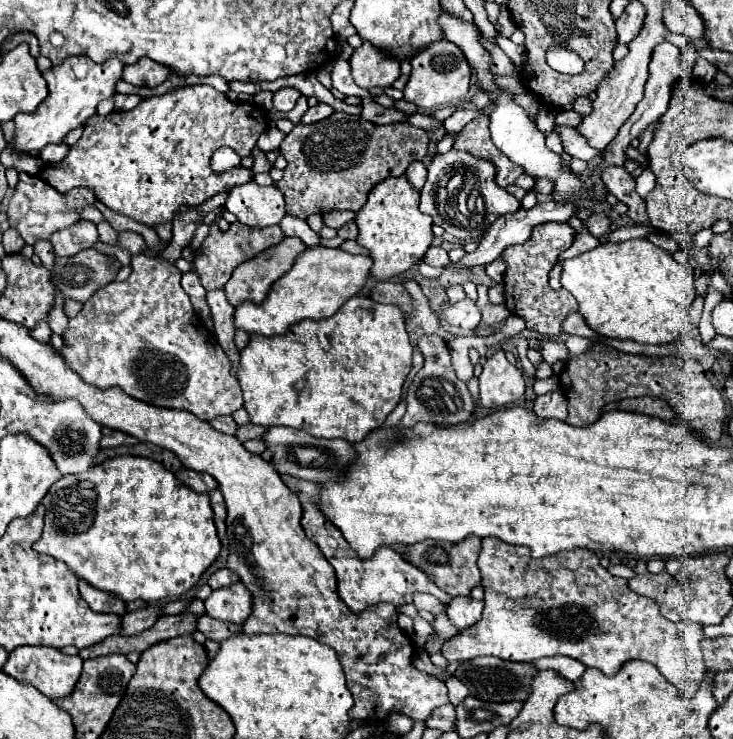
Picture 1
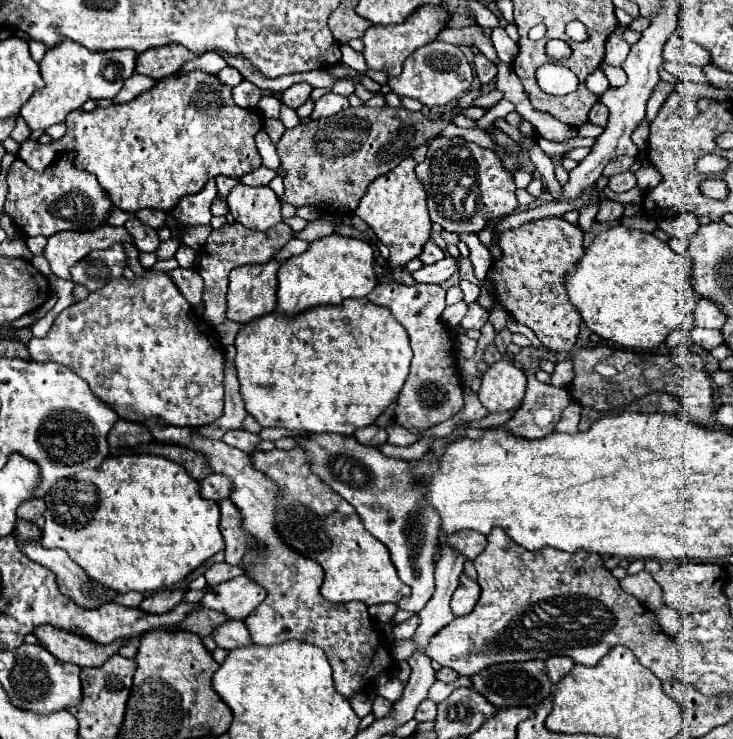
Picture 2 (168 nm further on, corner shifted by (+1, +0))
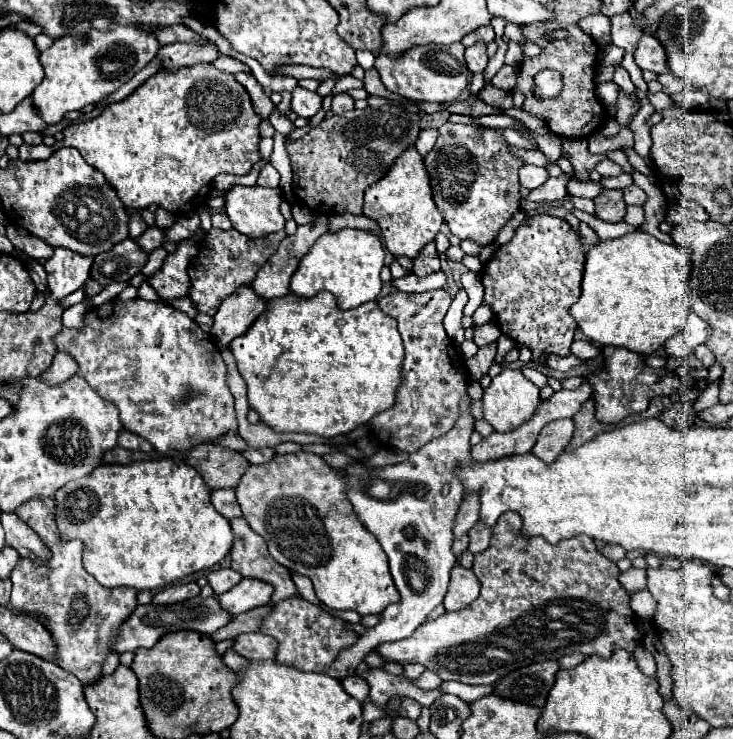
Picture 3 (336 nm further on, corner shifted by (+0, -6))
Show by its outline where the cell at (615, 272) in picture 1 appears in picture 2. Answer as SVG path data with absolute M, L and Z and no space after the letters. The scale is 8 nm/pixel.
M622 224L600 232L586 248L582 260L570 270L566 278L566 290L570 302L580 312L584 324L604 340L610 340L622 348L648 350L664 342L664 338L682 324L682 320L694 310L696 294L692 290L692 258L690 254L674 252L666 242L658 240L650 232L630 230Z

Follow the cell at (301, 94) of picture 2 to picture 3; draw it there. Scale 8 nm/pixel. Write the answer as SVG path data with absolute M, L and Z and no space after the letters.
M297 86L291 92L291 110L297 112L303 118L311 118L317 114L317 110L321 108L321 96L317 92L305 90L301 86Z

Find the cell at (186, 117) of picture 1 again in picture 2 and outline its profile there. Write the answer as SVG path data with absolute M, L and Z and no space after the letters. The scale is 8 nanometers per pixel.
M192 70L188 74L158 80L148 92L138 94L132 102L94 108L92 112L74 110L74 114L66 116L66 134L60 140L52 140L50 144L24 140L16 156L40 172L48 168L50 162L54 162L64 150L76 150L74 166L78 166L78 170L92 172L116 208L126 212L138 212L142 208L168 212L180 202L180 198L198 194L204 184L218 174L240 177L256 170L262 164L254 144L254 136L260 128L262 118L252 110L236 106L232 100L232 88L228 84L204 70Z

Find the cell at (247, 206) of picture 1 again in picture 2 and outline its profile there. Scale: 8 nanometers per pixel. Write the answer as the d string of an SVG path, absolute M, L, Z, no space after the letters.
M236 184L228 198L230 214L236 222L244 224L250 230L268 230L282 222L280 200L268 186L244 186Z

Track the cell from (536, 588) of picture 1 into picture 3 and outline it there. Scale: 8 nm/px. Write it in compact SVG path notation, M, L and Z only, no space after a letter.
M507 512L503 520L493 528L491 544L485 552L475 554L473 572L481 582L479 598L461 612L445 612L437 620L419 626L413 636L377 646L379 654L387 662L407 664L417 662L427 670L433 670L441 680L457 680L465 684L495 684L499 674L513 668L521 668L533 662L545 662L549 658L559 660L567 654L579 652L583 656L609 658L617 648L635 652L643 646L643 634L635 624L635 614L629 606L629 594L619 584L619 568L605 558L595 542L587 536L575 536L563 540L563 544L549 544L541 536L535 540L523 540L517 534L521 520L517 512Z

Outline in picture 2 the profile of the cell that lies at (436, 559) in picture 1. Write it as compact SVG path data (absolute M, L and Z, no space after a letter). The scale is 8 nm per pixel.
M460 530L456 534L450 534L446 542L454 548L458 548L466 558L476 558L486 548L486 536L478 534L474 530Z

